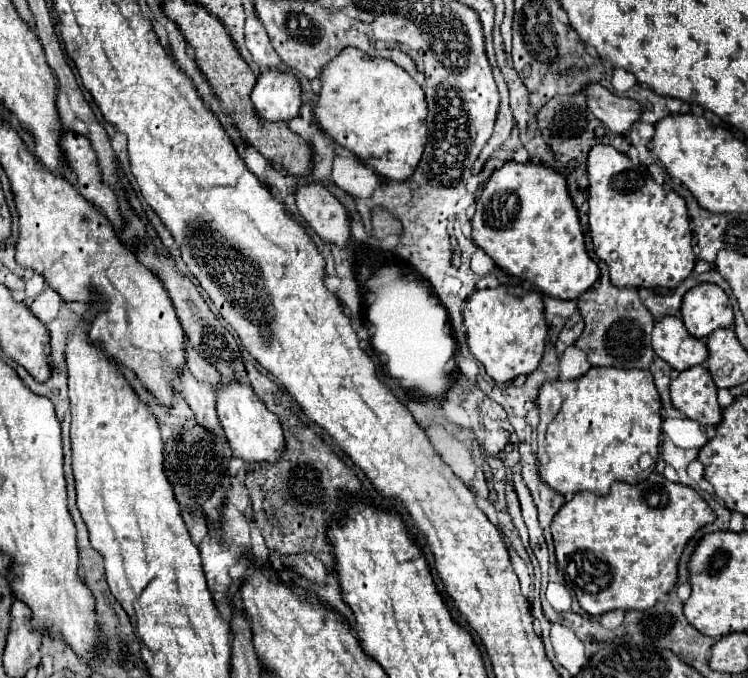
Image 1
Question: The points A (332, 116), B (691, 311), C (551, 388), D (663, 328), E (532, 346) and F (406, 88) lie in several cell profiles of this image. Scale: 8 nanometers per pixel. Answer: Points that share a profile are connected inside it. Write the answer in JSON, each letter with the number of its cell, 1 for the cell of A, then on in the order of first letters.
{"A":1,"B":2,"C":3,"D":4,"E":5,"F":1}

